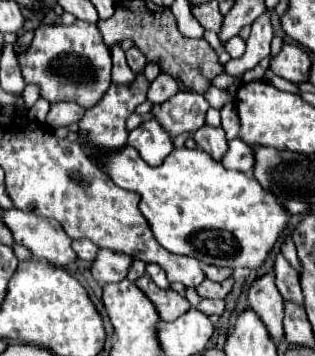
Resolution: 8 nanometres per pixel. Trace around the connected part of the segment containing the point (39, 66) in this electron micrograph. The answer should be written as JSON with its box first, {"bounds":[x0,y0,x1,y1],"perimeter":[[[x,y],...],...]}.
{"bounds":[18,21,112,109],"perimeter":[[[74,21],[72,25],[40,25],[30,47],[18,55],[18,65],[26,83],[40,87],[40,97],[50,103],[74,101],[84,109],[96,105],[108,87],[112,57],[94,23]]]}

